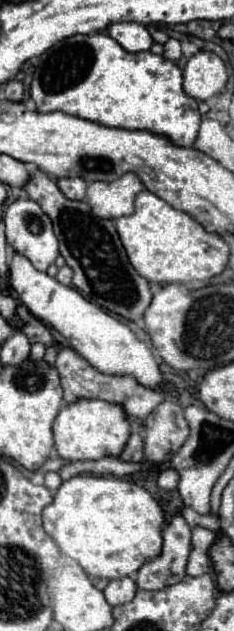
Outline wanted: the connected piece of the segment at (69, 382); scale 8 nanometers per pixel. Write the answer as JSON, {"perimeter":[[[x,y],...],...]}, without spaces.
{"perimeter":[[[62,346],[56,358],[56,368],[62,376],[62,388],[64,388],[64,402],[76,402],[80,398],[100,398],[112,404],[124,406],[128,416],[136,416],[144,420],[160,402],[164,402],[164,394],[160,390],[142,388],[132,376],[106,376],[100,374],[96,368],[92,368],[80,354],[76,354],[70,346]]]}

